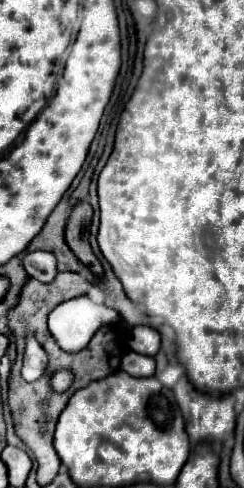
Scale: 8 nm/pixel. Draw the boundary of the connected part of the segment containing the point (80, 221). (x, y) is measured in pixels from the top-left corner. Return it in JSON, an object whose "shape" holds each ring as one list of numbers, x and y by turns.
{"shape":[[79,201,75,203,69,221,67,221,67,229,65,229,65,239,69,249,75,253,75,257,85,263,95,275,103,275,103,267,101,261,95,257,95,253,91,251,89,245,89,225,91,225,91,215,93,209,87,201]]}

